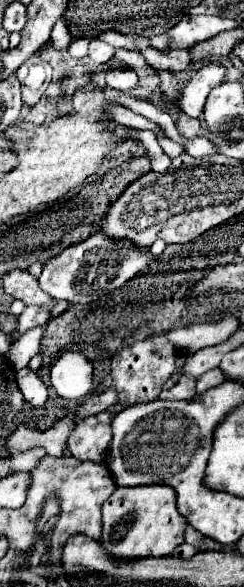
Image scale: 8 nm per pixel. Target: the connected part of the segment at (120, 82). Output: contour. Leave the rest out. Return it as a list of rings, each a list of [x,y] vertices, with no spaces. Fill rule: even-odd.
[[[112,68],[106,74],[106,86],[122,92],[132,92],[138,86],[138,76],[132,68]]]

